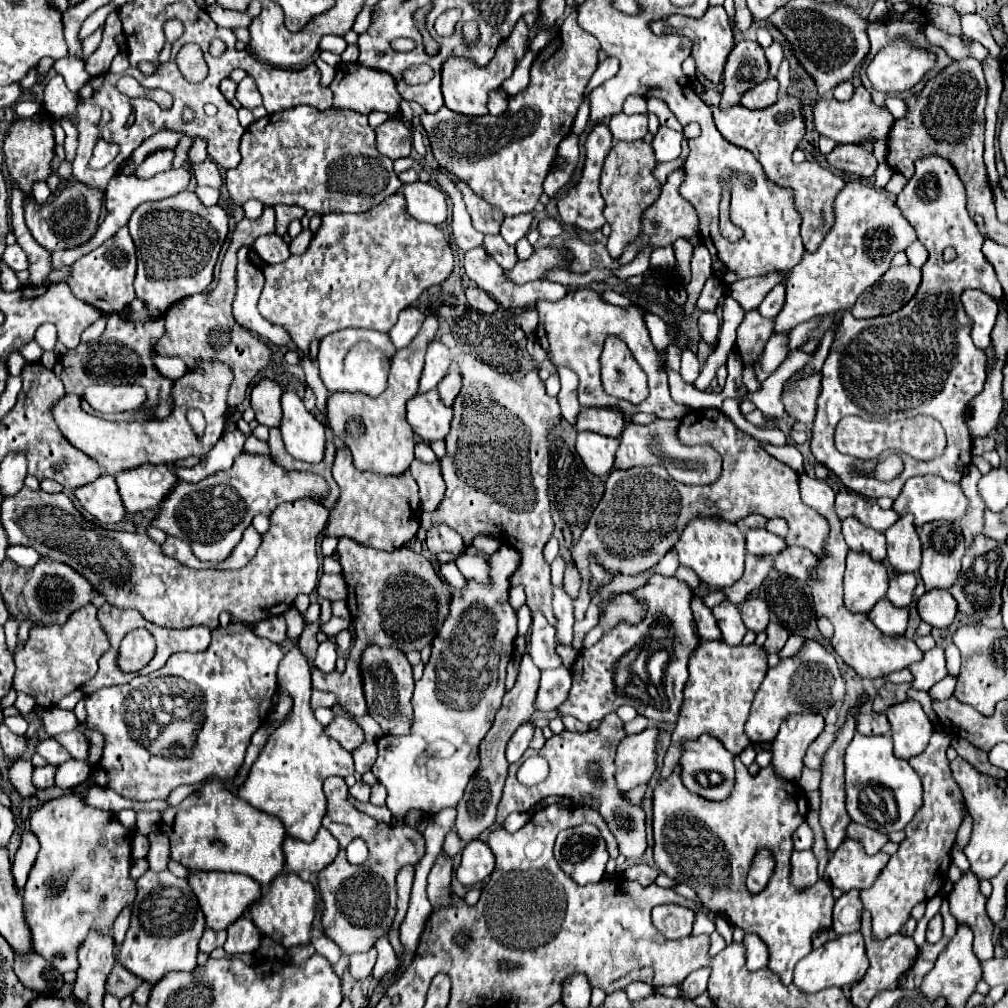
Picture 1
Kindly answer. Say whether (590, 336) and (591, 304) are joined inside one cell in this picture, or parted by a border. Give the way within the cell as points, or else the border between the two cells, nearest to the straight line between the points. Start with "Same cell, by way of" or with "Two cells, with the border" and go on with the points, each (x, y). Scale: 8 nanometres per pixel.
Same cell, by way of (596, 321)

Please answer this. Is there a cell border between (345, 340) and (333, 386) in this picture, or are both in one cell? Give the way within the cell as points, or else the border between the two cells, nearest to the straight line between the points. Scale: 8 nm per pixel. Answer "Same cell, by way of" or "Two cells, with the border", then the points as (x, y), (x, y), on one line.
Same cell, by way of (335, 378)

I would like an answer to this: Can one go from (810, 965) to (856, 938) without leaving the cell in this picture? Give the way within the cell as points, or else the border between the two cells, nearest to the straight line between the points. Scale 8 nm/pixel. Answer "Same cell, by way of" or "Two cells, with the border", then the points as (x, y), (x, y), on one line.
Same cell, by way of (835, 954)

